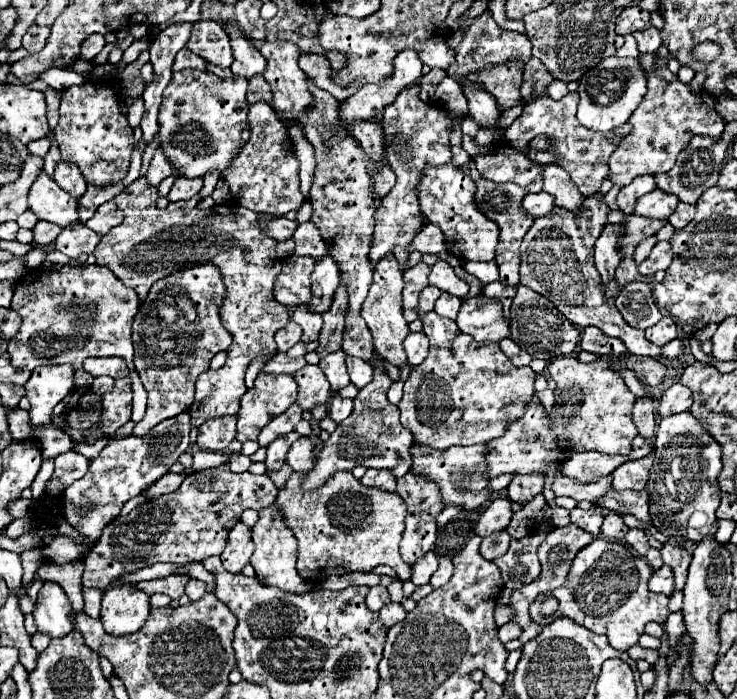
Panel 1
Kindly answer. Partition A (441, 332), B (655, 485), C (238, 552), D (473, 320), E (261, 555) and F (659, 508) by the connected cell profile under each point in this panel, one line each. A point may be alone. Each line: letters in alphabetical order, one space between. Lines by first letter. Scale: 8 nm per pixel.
A
B F
C
D
E

